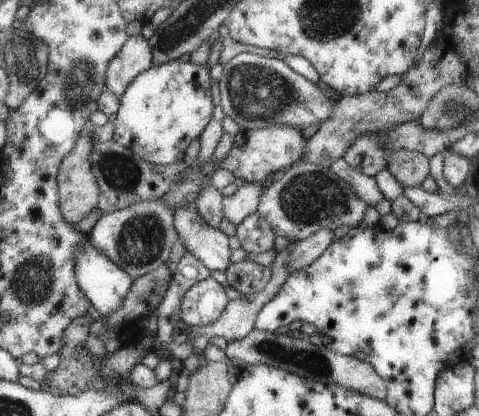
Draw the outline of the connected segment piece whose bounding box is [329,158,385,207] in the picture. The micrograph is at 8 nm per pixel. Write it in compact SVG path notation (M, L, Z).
M346 158L339 159L332 163L329 169L338 176L339 179L347 182L352 187L352 191L359 199L362 199L367 206L376 206L380 200L385 198L374 177L367 177L356 172L347 164Z

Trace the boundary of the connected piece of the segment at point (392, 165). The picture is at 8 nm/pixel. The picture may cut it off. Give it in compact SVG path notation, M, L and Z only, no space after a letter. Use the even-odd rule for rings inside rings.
M402 149L388 153L389 171L405 187L420 187L421 182L428 176L430 159L418 151Z

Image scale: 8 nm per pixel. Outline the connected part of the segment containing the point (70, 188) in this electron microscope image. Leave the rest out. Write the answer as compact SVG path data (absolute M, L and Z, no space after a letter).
M86 134L77 140L75 147L70 150L59 166L58 192L59 209L68 224L77 227L78 222L85 216L88 216L94 208L98 206L101 198L100 185L97 183L97 177L94 176L92 165L89 161L90 151L93 150L93 140Z

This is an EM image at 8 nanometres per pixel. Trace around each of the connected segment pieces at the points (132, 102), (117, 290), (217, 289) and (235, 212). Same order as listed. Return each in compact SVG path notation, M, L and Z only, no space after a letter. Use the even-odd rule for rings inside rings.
M178 59L154 64L148 71L141 72L119 98L113 139L149 163L177 163L187 159L185 154L190 142L199 138L208 126L214 106L210 94L210 74L205 65Z
M88 234L88 239L85 240L85 243L83 245L80 245L77 248L77 251L75 252L75 255L73 257L75 260L74 272L75 275L77 276L78 284L80 285L81 289L85 292L85 295L89 297L89 301L92 304L92 311L97 315L97 317L105 317L106 315L109 315L111 312L114 312L121 305L123 298L126 296L126 293L132 286L132 283L134 282L135 278L132 278L130 274L124 272L117 264L114 264L114 262L112 262L112 260L110 260L110 258L108 258L100 249L94 247L93 244L91 243L91 240L89 239L89 234Z
M214 277L193 284L181 298L180 318L187 326L213 323L230 302L224 287Z
M246 183L235 193L223 198L223 215L237 227L247 216L256 213L265 186L261 183Z

